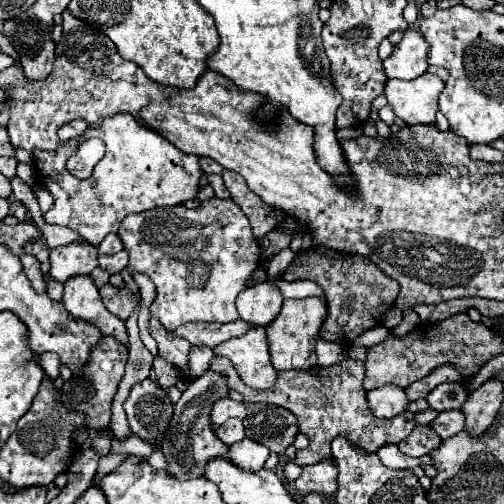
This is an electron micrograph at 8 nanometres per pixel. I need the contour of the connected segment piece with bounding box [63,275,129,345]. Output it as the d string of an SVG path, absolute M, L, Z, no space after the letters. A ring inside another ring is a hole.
M89 275L71 277L63 285L63 303L65 303L65 309L73 317L85 319L85 321L93 323L95 327L99 327L103 335L111 335L117 341L123 341L125 345L129 345L125 321L121 321L119 317L115 317L113 313L109 313L105 309L99 289L95 287L95 283Z

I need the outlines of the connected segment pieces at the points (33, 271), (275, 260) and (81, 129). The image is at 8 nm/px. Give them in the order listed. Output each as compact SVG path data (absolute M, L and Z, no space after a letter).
M33 255L21 257L21 263L23 263L23 271L27 273L33 289L37 289L37 293L43 293L45 291L45 281L43 281L43 273L41 273L41 263Z
M285 247L285 249L281 249L277 255L271 257L269 267L267 267L267 273L269 273L271 277L279 277L279 275L289 267L291 261L293 261L293 251L291 251L289 247Z
M77 119L77 121L71 121L71 123L67 123L67 125L63 125L61 129L59 129L59 139L65 143L65 141L69 141L69 139L81 139L83 137L83 133L87 131L87 121L81 121L81 119Z

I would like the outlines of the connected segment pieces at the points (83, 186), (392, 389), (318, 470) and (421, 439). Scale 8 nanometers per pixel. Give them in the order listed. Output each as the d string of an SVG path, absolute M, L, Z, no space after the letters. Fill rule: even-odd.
M115 115L101 121L101 139L107 145L105 157L96 165L96 175L89 179L73 179L65 169L65 161L73 153L35 151L33 161L41 183L53 193L55 205L45 213L45 221L71 227L93 245L99 245L107 233L117 233L121 221L129 213L141 213L163 205L181 205L199 193L201 165L197 155L183 155L173 143L163 141L153 129L143 127L131 115Z
M383 385L379 389L369 391L367 401L369 401L371 411L383 419L401 415L403 411L407 411L407 407L411 403L409 397L405 397L405 389L401 389L397 385Z
M327 457L315 465L303 467L301 477L295 479L295 487L303 493L325 493L325 497L333 501L337 493L337 463L333 461L333 457ZM305 481L311 481L317 489L311 491L305 485Z
M417 425L413 433L399 443L399 449L405 455L427 455L437 449L437 445L441 445L441 441L433 433L431 425Z

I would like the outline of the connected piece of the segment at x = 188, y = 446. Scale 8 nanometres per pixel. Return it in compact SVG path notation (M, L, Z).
M211 369L205 371L199 379L191 381L187 391L183 391L181 399L175 405L175 413L169 425L169 431L161 443L161 451L165 453L169 467L167 473L171 473L177 479L195 479L203 475L203 467L213 457L225 457L227 445L215 435L211 429L211 407L215 401L225 399L229 395L229 385L225 385L225 377L221 373L213 373Z

